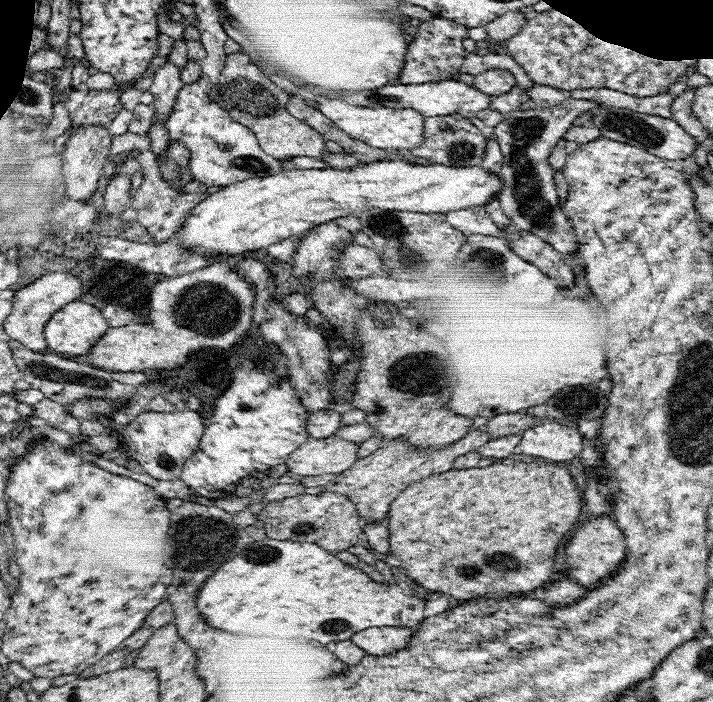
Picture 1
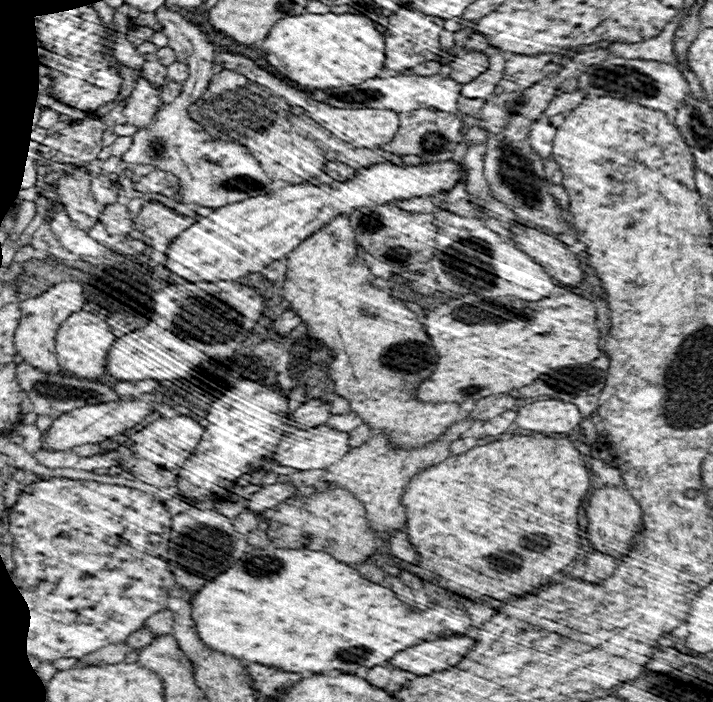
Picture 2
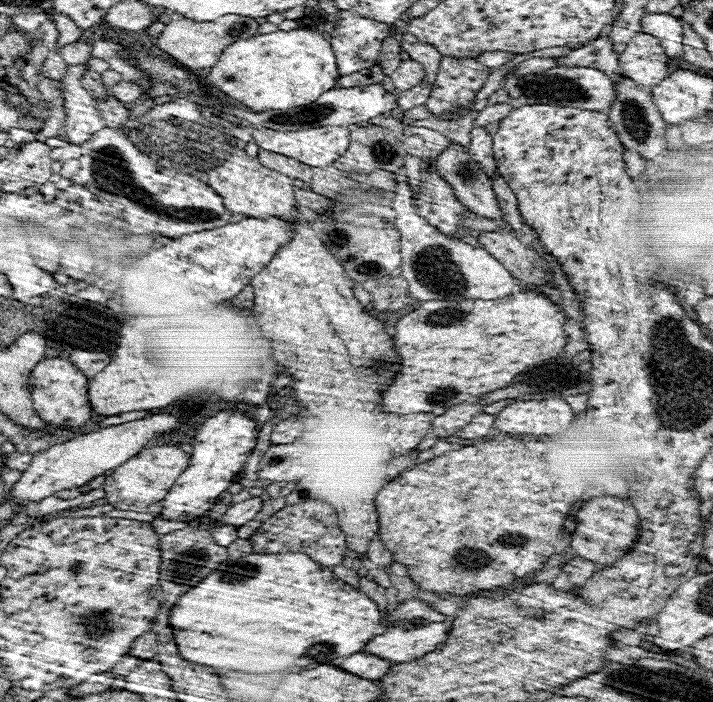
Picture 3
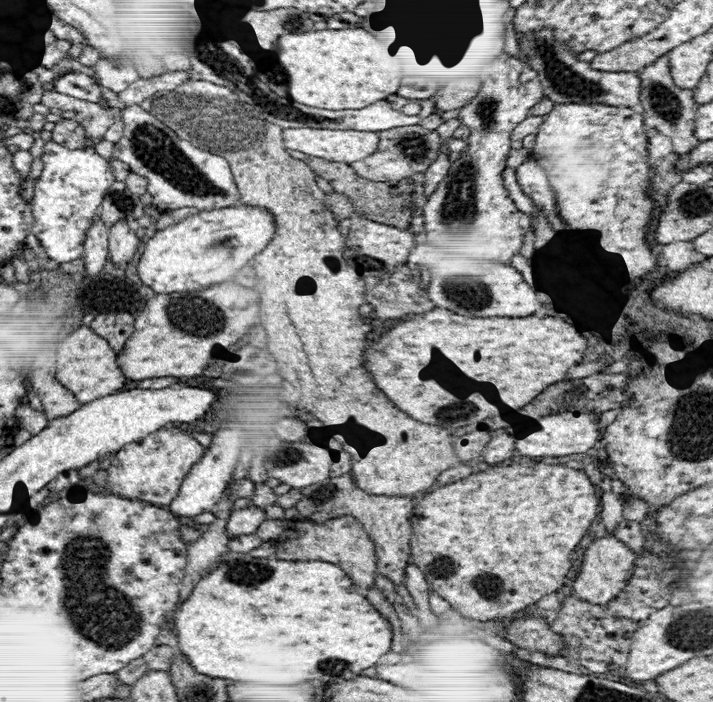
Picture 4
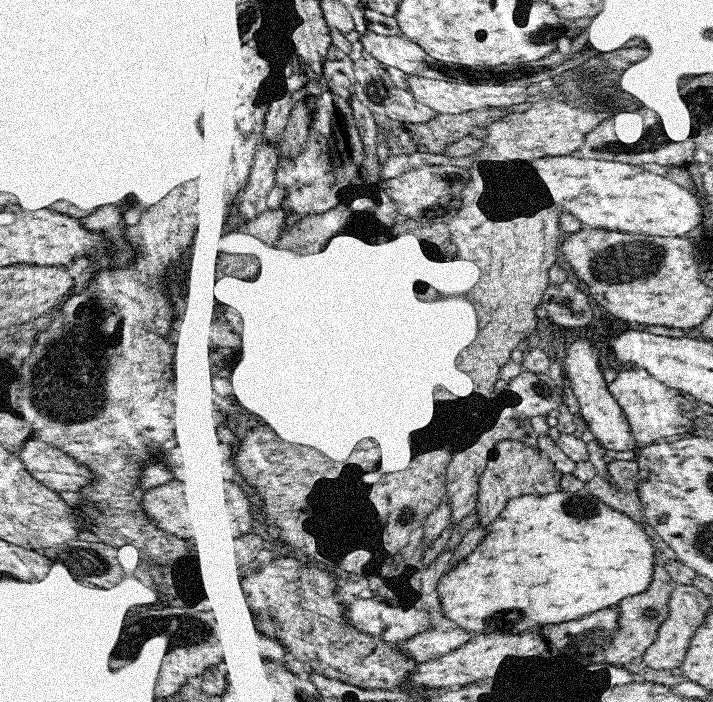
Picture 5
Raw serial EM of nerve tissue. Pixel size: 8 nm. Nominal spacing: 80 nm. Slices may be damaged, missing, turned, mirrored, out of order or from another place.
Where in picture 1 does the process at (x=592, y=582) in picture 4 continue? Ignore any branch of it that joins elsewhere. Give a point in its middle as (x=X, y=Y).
(x=595, y=548)

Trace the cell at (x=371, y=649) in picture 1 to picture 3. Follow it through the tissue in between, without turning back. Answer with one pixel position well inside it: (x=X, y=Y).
(x=401, y=644)

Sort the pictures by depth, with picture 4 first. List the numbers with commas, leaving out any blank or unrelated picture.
4, 5, 3, 2, 1

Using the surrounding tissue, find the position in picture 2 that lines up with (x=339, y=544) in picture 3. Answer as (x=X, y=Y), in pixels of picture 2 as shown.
(x=369, y=547)

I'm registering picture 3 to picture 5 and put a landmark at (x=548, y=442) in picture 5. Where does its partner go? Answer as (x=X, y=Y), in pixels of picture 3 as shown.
(x=268, y=512)

